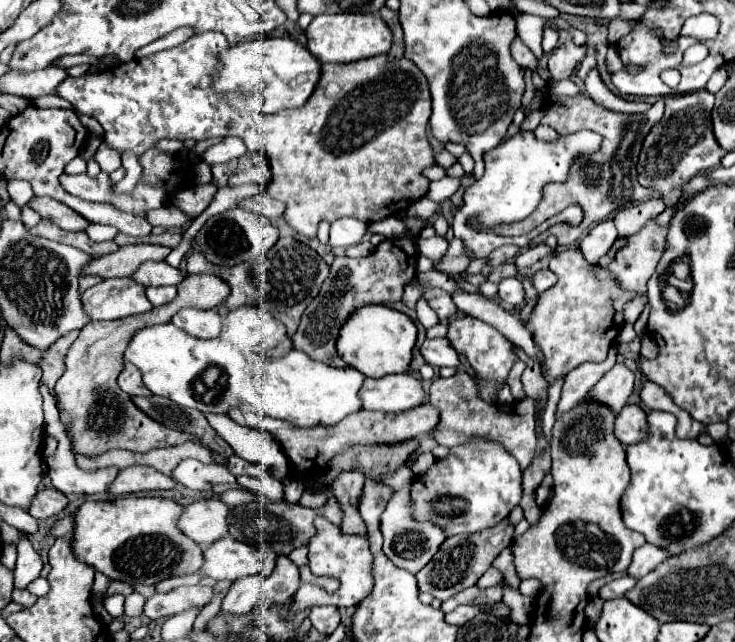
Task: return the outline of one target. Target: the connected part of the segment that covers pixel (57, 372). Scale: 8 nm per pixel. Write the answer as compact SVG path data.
M71 331L63 337L59 337L49 349L45 349L45 359L41 361L41 369L43 369L43 381L45 385L53 391L55 381L61 377L63 373L63 355L67 353L69 345L73 343L73 339L79 335L79 331Z

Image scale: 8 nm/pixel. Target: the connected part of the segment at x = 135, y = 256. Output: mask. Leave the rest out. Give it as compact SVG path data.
M125 245L115 253L91 259L85 267L81 267L81 275L99 275L103 279L129 277L141 263L163 261L169 251L169 247L161 245Z

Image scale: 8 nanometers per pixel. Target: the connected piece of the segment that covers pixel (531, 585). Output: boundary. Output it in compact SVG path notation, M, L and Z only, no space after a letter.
M531 577L531 579L523 579L519 591L521 591L523 595L533 595L533 597L537 597L539 591L541 591L541 581L535 579L535 577Z

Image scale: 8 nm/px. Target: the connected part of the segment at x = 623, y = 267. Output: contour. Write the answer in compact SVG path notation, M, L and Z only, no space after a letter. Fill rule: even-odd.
M653 219L639 233L631 235L629 239L617 239L613 243L613 247L609 249L609 253L607 253L605 269L613 273L613 277L621 283L621 287L625 287L627 291L635 291L637 293L637 297L631 299L625 305L625 321L627 323L635 323L637 317L641 315L645 303L647 303L647 297L645 297L647 295L647 281L653 275L653 271L657 267L657 261L661 259L661 253L665 249L665 235L667 235L667 225L665 227L657 227L655 219Z

